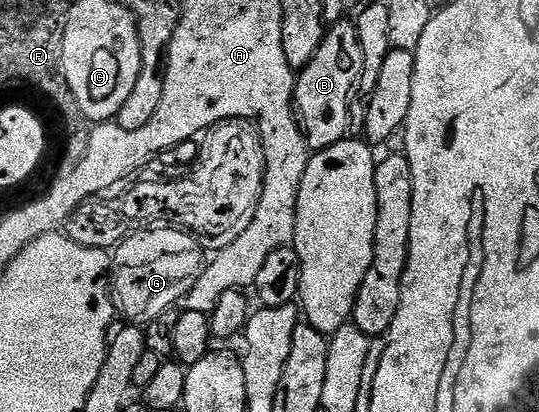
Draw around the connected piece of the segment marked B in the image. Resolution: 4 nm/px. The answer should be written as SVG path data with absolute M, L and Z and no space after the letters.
M353 21L335 22L322 37L320 48L316 48L316 56L308 60L303 70L297 71L294 84L294 104L306 136L307 147L314 152L331 147L332 144L343 141L349 133L350 99L362 78L364 68L364 48L360 44L358 27Z

